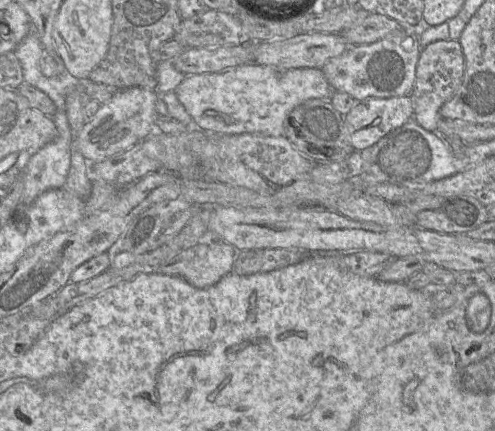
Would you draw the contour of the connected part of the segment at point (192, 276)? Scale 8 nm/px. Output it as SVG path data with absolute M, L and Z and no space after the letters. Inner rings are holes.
M208 239L208 248L202 257L195 257L179 276L196 288L207 288L232 272L237 250L219 239Z

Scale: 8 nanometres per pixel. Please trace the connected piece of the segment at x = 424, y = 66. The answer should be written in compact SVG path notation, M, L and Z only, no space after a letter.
M458 40L435 41L422 49L410 97L414 108L413 119L426 130L433 132L437 129L441 120L439 110L460 85L464 69L465 58Z

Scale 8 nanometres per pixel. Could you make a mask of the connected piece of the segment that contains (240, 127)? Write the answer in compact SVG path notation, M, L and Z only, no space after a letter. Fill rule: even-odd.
M247 63L217 73L186 75L175 89L178 100L195 122L195 127L209 134L284 135L284 120L291 110L308 99L330 99L333 89L320 68L276 69Z

